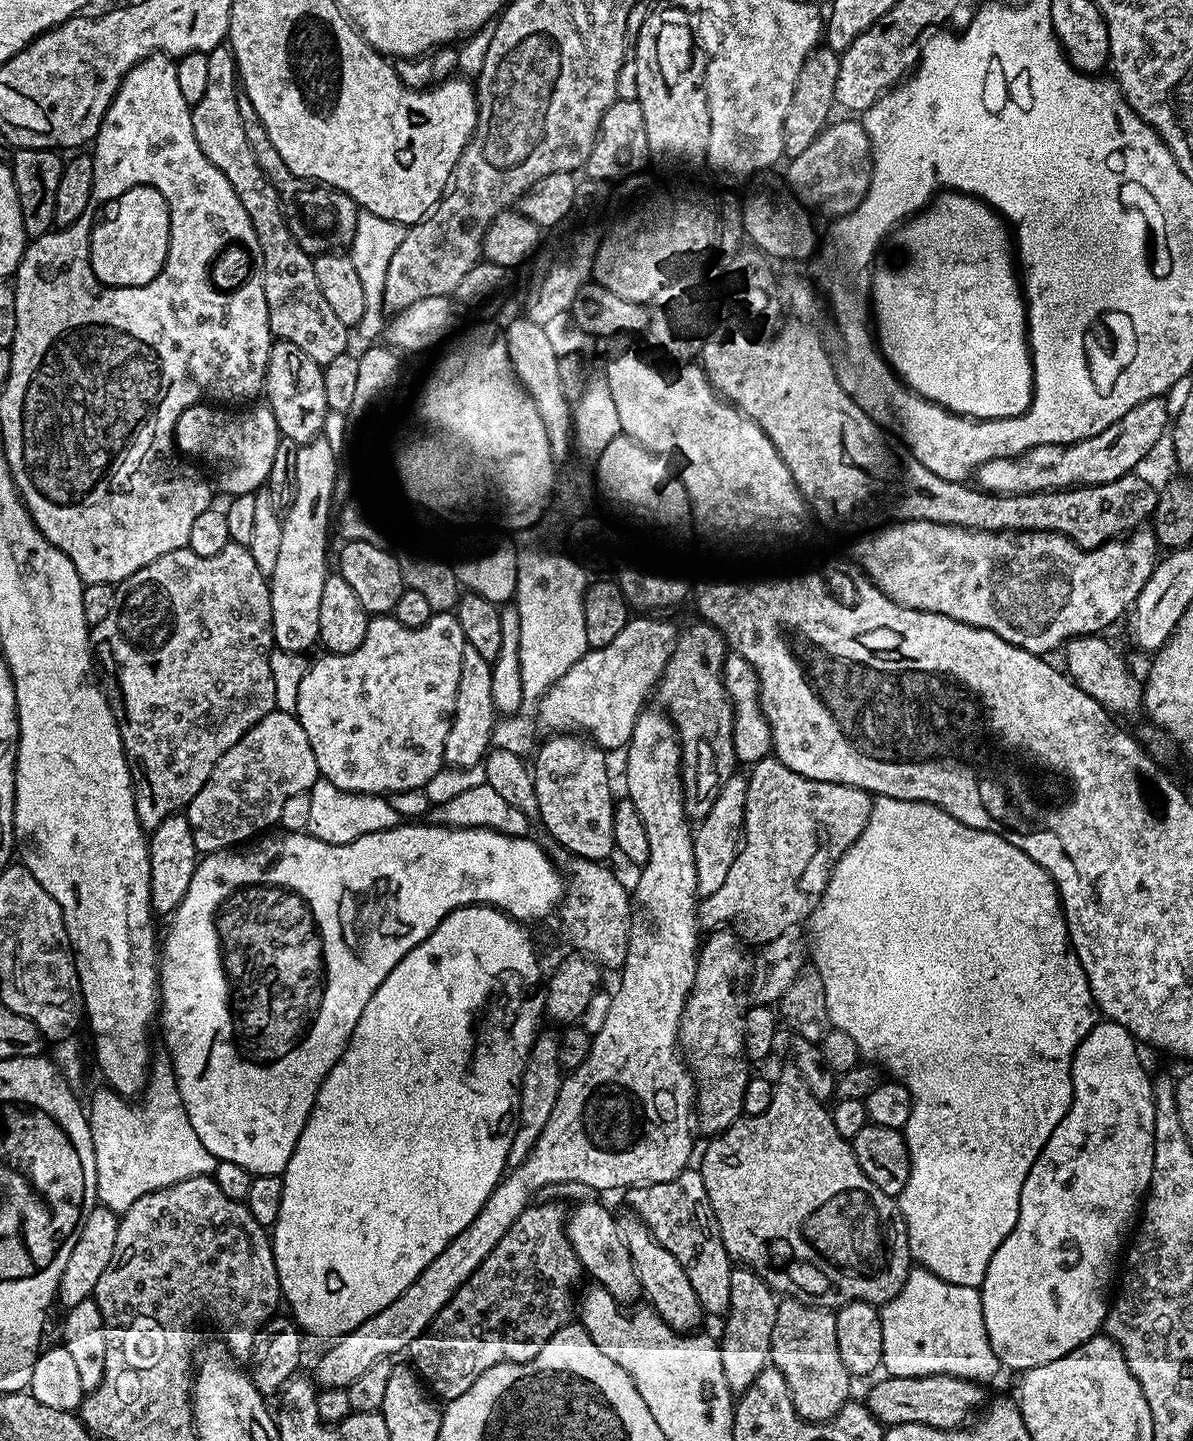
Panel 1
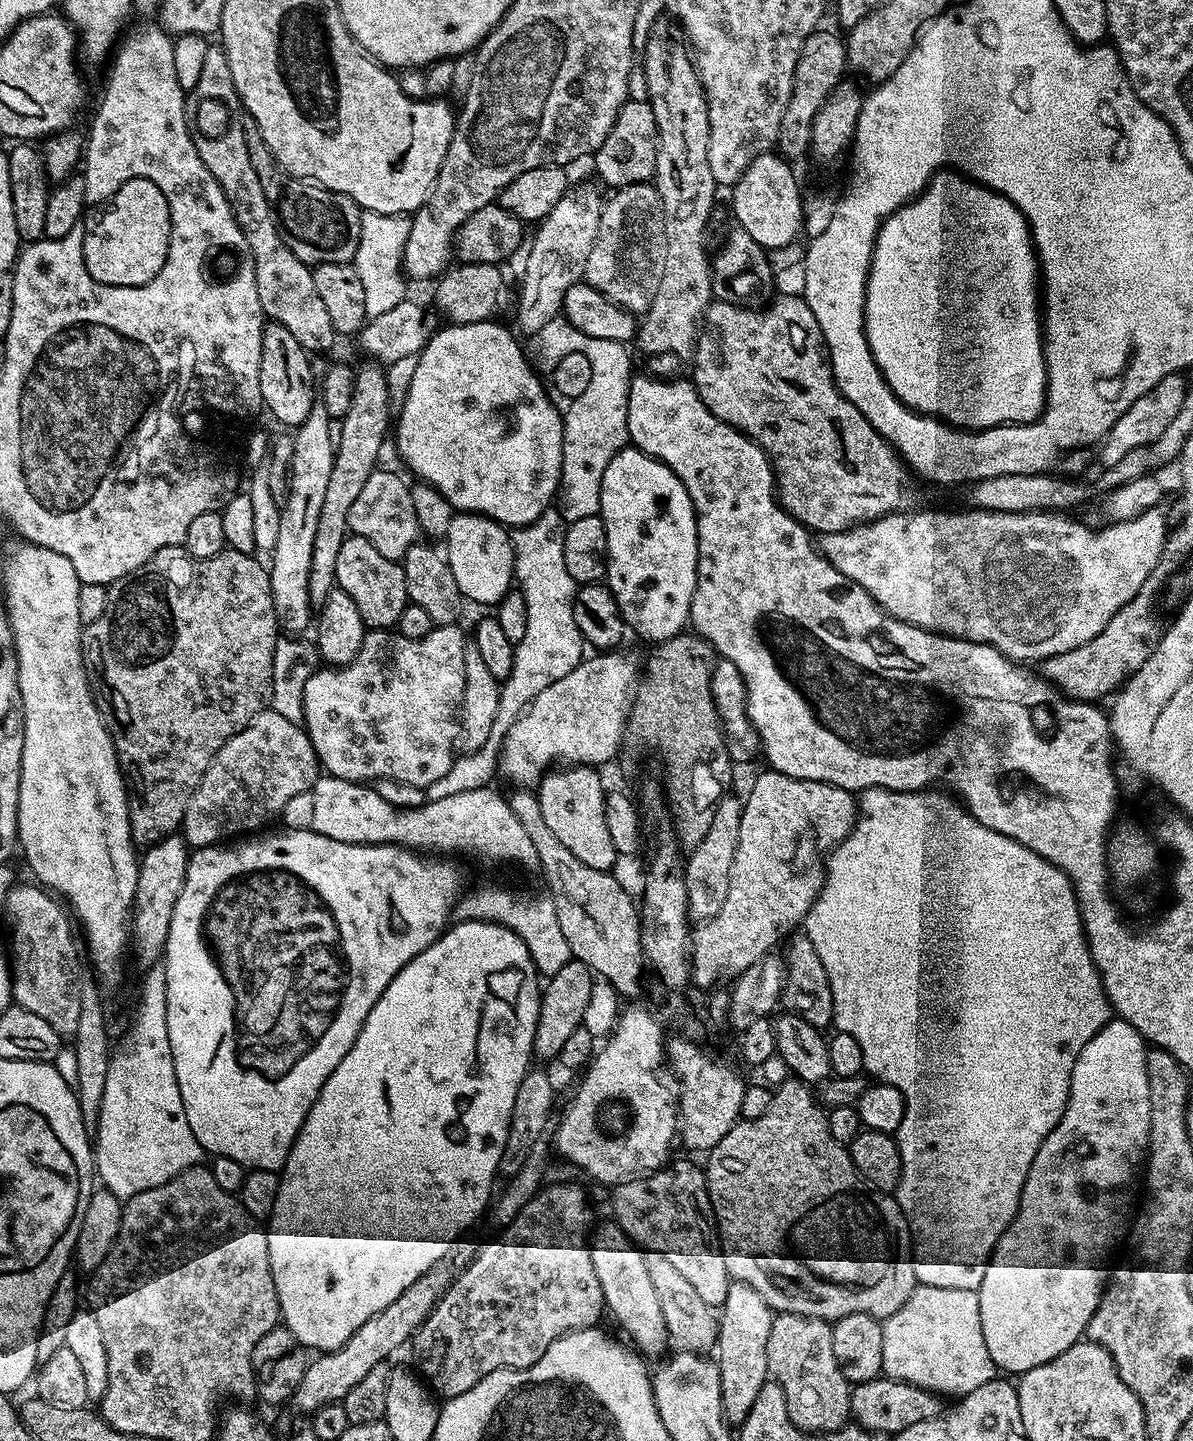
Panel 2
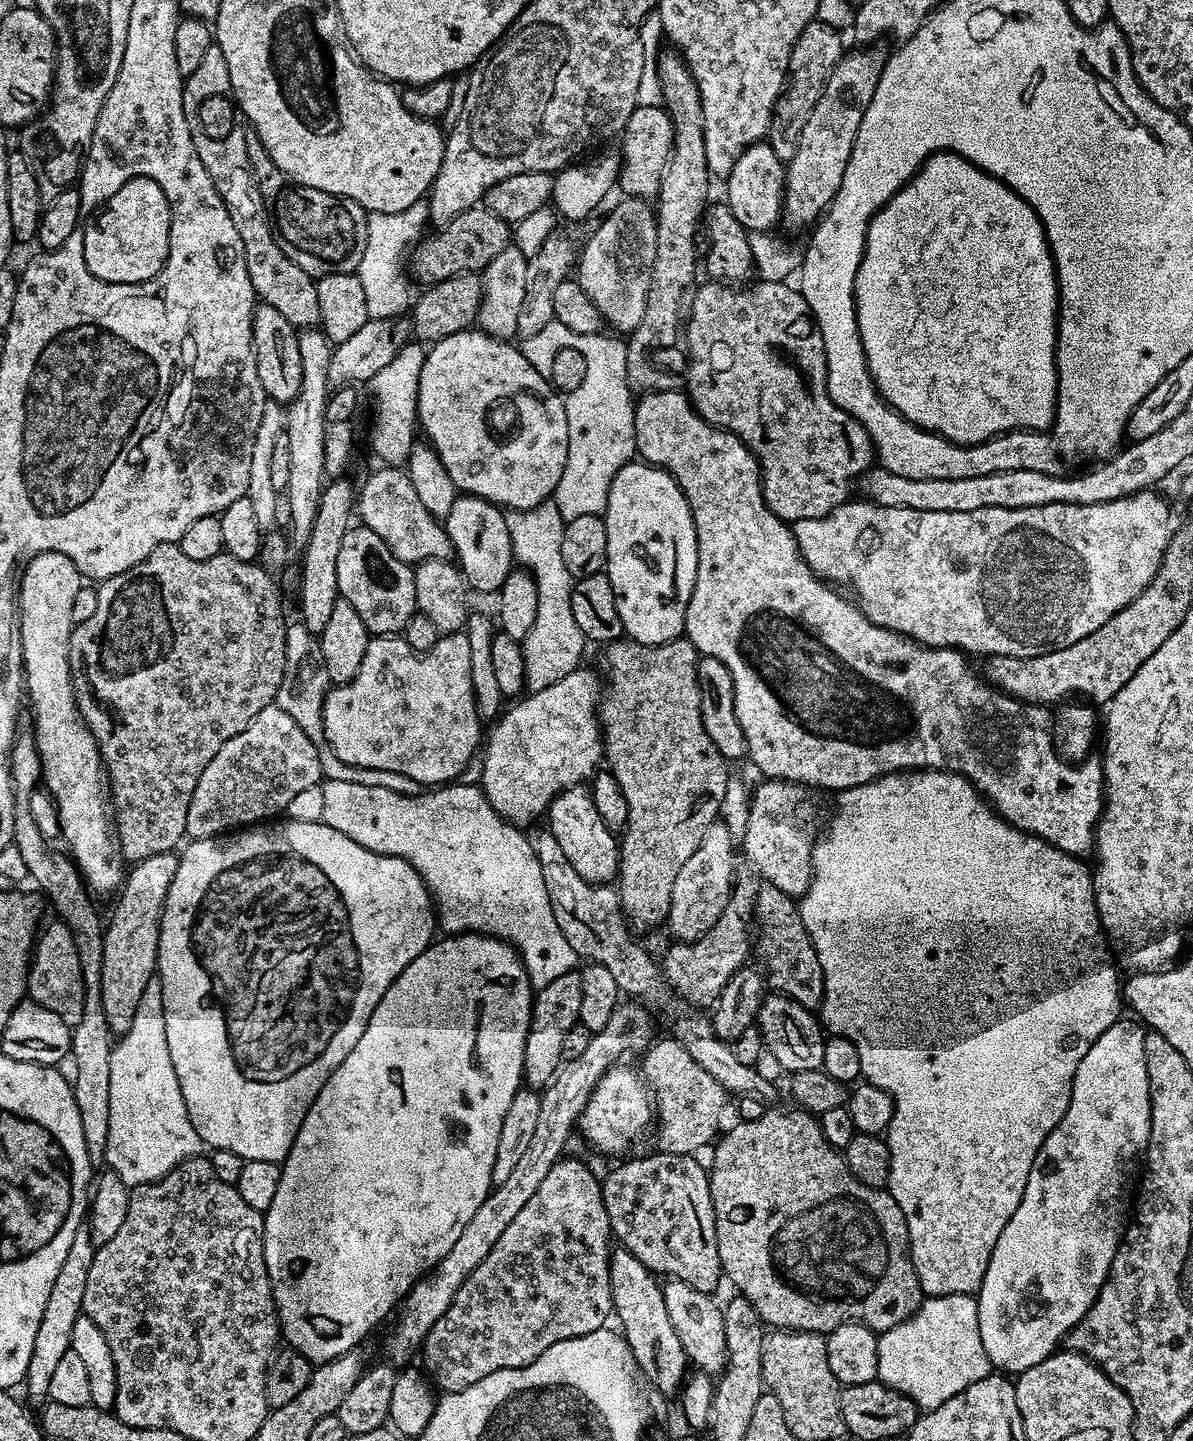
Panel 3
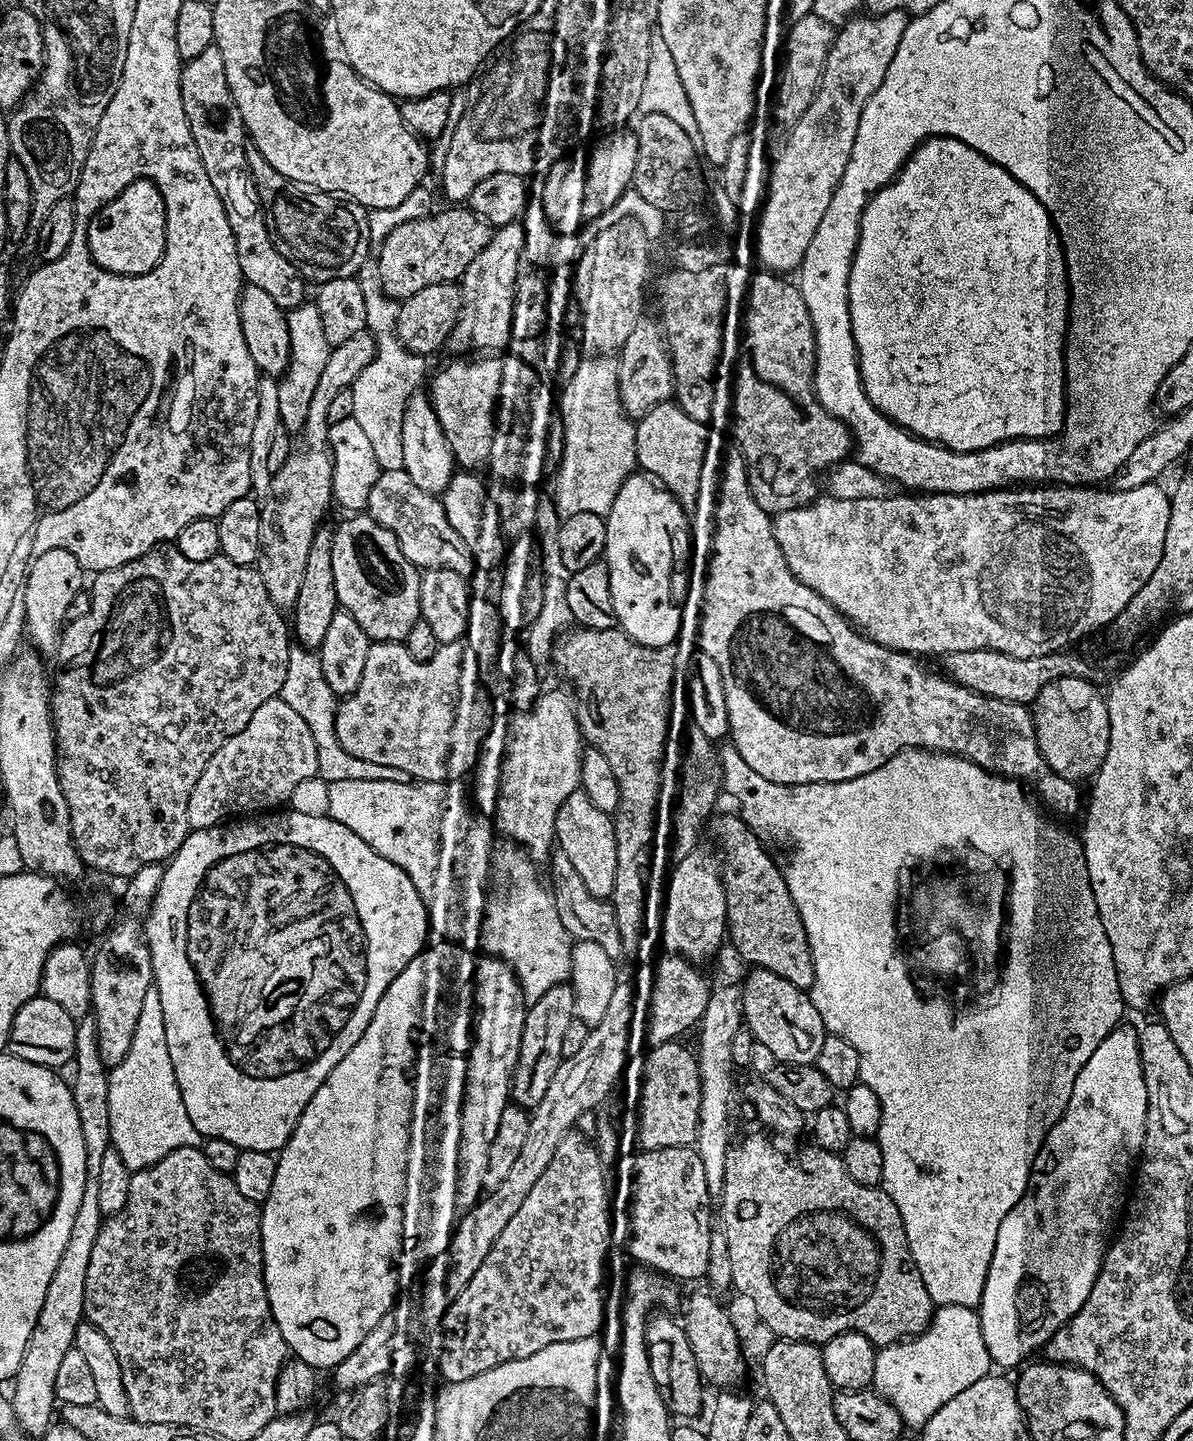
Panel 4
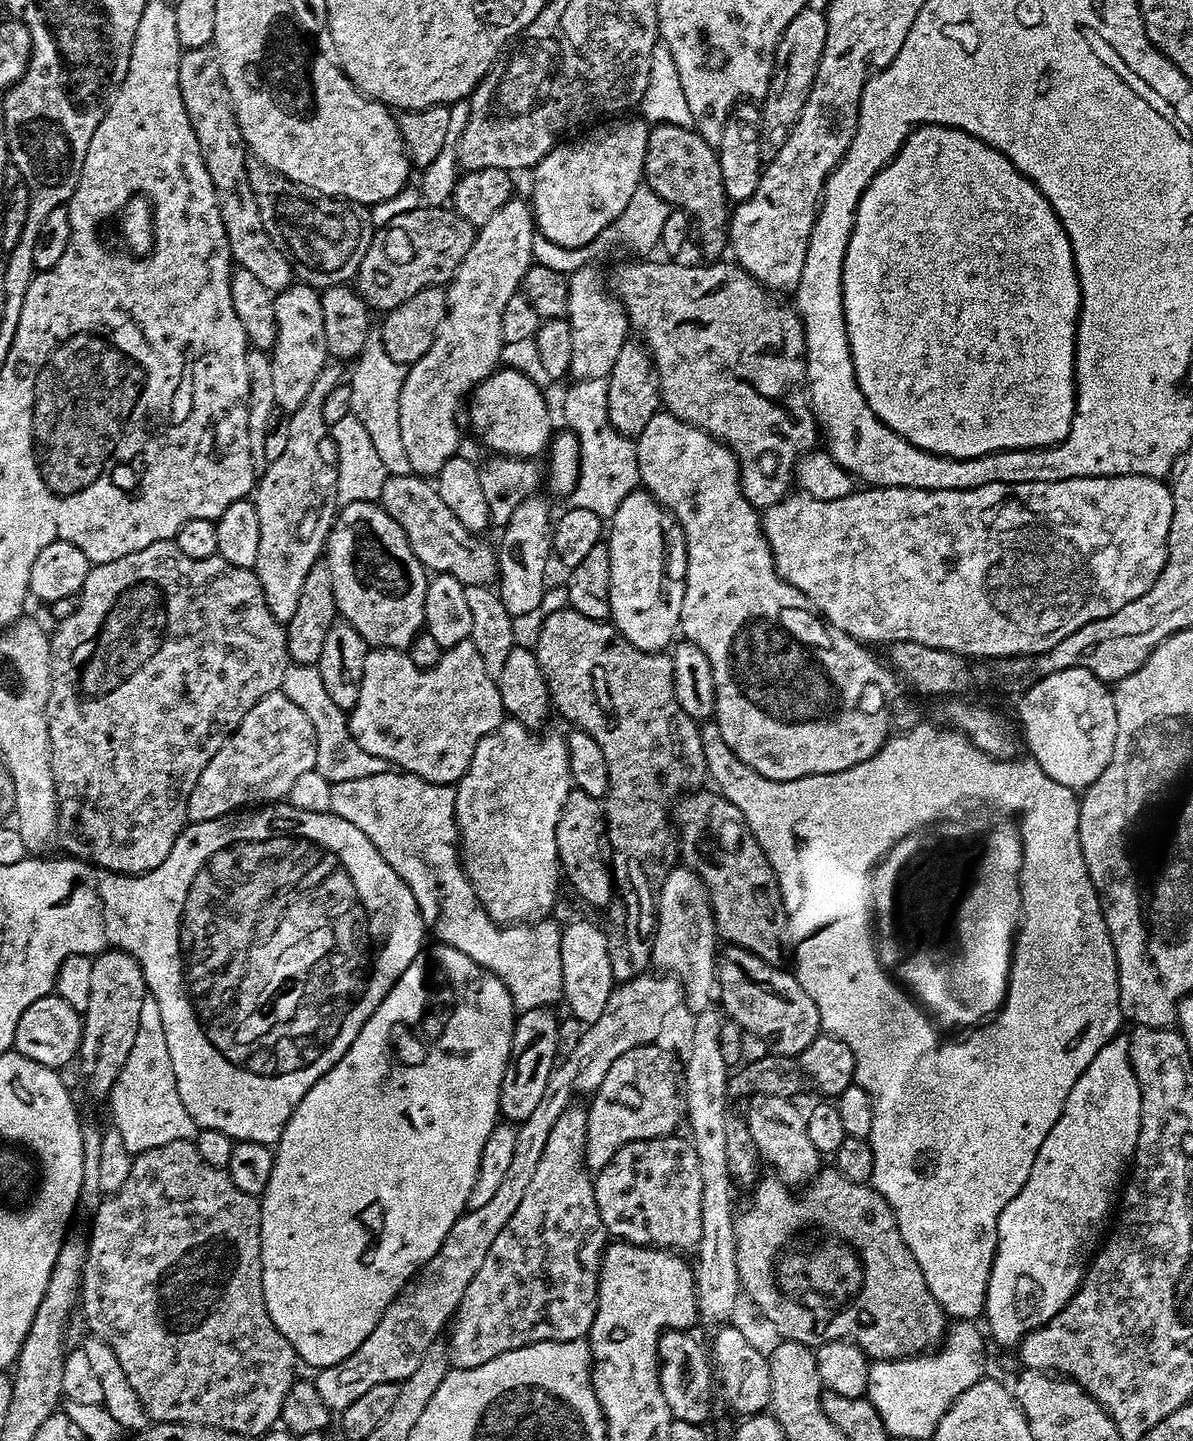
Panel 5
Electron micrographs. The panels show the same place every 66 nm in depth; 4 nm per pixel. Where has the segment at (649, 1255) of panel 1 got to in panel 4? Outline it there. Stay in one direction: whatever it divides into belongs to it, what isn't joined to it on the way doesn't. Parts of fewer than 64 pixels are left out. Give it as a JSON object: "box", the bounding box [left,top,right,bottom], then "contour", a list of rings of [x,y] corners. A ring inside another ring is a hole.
{"box":[682,1292,744,1390],"contour":[[[696,1292],[683,1305],[682,1323],[686,1338],[694,1350],[694,1356],[700,1366],[700,1374],[709,1385],[717,1384],[720,1390],[728,1390],[744,1376],[744,1352],[740,1349],[740,1336],[728,1317],[728,1312],[712,1296],[704,1292]]]}

